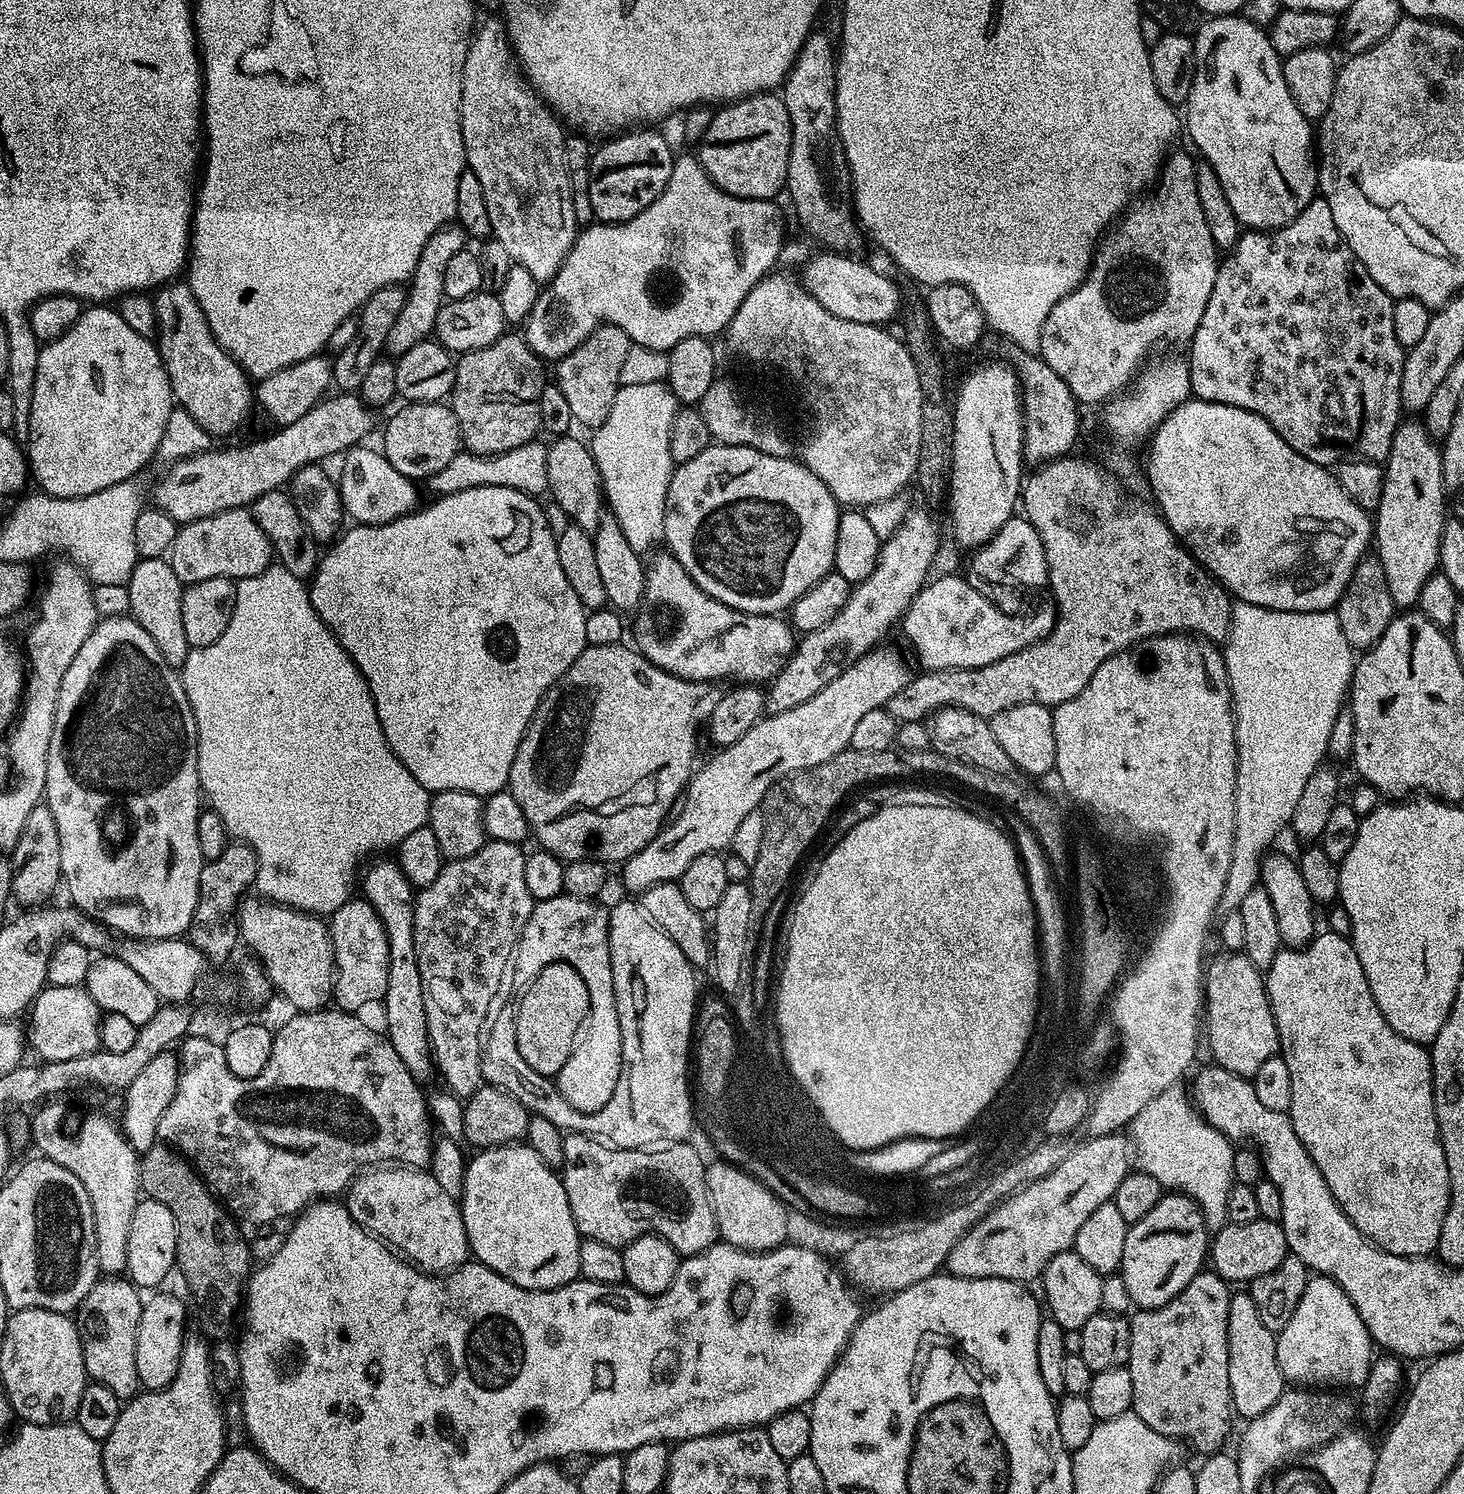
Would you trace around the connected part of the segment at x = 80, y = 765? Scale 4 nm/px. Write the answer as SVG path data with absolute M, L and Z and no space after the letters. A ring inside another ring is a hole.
M131 615L124 616L108 616L97 623L96 628L90 634L90 638L86 638L86 642L82 642L82 648L78 650L78 654L74 654L74 662L70 662L69 669L62 676L62 690L58 690L58 706L54 714L54 734L50 738L50 754L48 755L48 765L46 766L46 786L44 787L44 800L46 807L50 810L50 814L54 814L54 826L58 826L58 846L60 847L60 875L63 883L68 884L68 896L73 905L85 912L89 918L96 920L99 924L103 924L109 932L120 938L130 940L174 940L183 937L187 933L188 928L192 925L194 918L194 910L198 906L198 890L200 889L200 879L202 878L202 866L205 858L202 849L198 846L198 818L202 811L202 789L200 787L200 775L198 774L198 754L196 753L196 719L192 713L190 702L186 698L186 690L184 684L180 680L180 673L177 669L171 668L166 662L166 658L162 658L162 654L158 654L158 646L154 646L150 634L146 634L146 630L142 630L142 626L138 626L138 622L132 619Z

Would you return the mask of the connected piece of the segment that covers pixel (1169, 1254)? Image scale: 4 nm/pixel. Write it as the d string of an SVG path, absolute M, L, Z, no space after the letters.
M1166 1194L1162 1197L1162 1199L1158 1202L1158 1206L1154 1206L1154 1210L1150 1210L1150 1214L1146 1214L1146 1218L1142 1218L1138 1223L1131 1225L1128 1229L1128 1233L1126 1234L1126 1246L1122 1246L1122 1262L1120 1263L1120 1270L1118 1275L1121 1276L1124 1280L1123 1291L1125 1293L1128 1292L1127 1299L1137 1305L1135 1306L1137 1309L1143 1310L1146 1308L1160 1308L1166 1302L1170 1302L1174 1299L1178 1293L1181 1292L1183 1288L1188 1286L1188 1283L1192 1281L1196 1275L1200 1273L1200 1271L1205 1267L1206 1257L1210 1252L1210 1229L1207 1224L1204 1222L1204 1215L1202 1214L1202 1210L1194 1201L1183 1194Z

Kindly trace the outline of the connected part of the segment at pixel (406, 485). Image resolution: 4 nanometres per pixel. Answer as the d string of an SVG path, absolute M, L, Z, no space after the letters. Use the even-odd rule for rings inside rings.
M364 447L349 448L342 456L344 465L340 468L338 487L340 489L340 503L343 504L345 513L349 517L353 516L353 521L356 524L385 524L402 518L408 512L415 512L418 507L418 501L416 501L417 485L410 477L398 474L398 470L394 470L394 466L390 466L390 462L384 457L383 451L376 449L375 452L372 448Z

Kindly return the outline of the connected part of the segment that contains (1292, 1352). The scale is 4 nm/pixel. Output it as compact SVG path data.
M1316 1274L1309 1279L1306 1290L1302 1290L1302 1298L1298 1298L1298 1310L1294 1310L1294 1318L1290 1318L1290 1322L1286 1322L1284 1329L1278 1333L1276 1353L1278 1370L1282 1370L1289 1385L1303 1386L1309 1390L1348 1390L1344 1388L1359 1389L1367 1382L1374 1359L1374 1345L1372 1335L1366 1330L1366 1322L1362 1322L1346 1290L1342 1290L1342 1286L1338 1286L1338 1282L1329 1276Z

